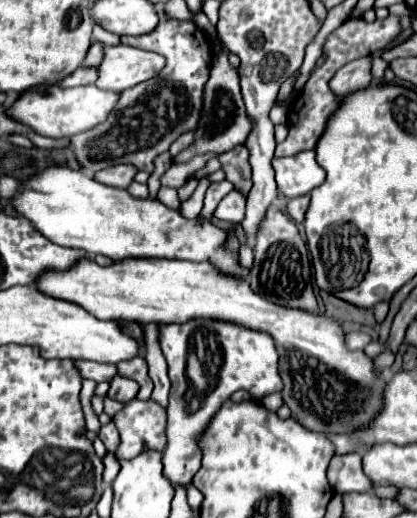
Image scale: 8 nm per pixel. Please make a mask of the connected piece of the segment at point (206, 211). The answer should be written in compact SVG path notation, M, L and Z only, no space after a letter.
M227 180L211 182L209 188L207 188L207 192L205 192L205 206L203 206L203 210L201 210L201 216L203 216L203 218L211 218L211 216L213 216L213 210L215 210L217 204L219 204L219 200L221 200L225 194L229 194L233 188L235 188L235 186L233 186L231 182L227 182Z

